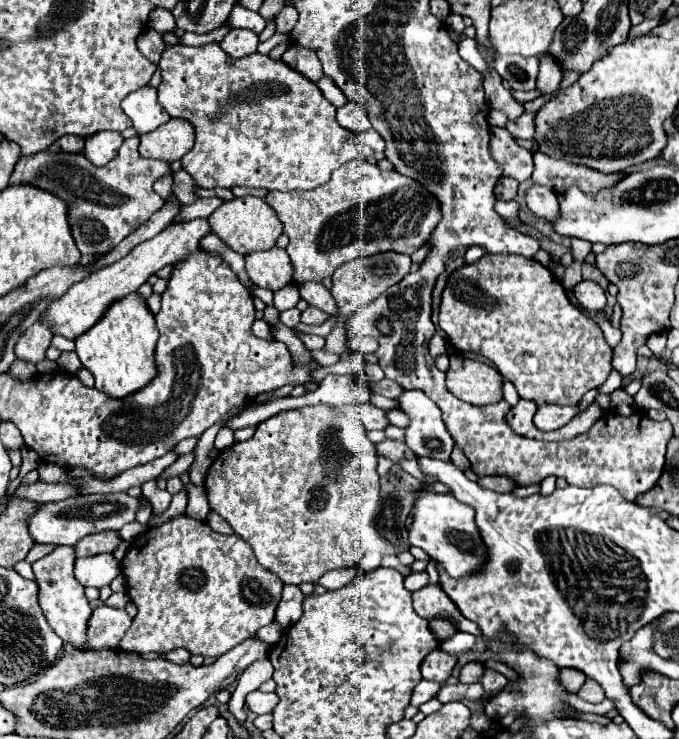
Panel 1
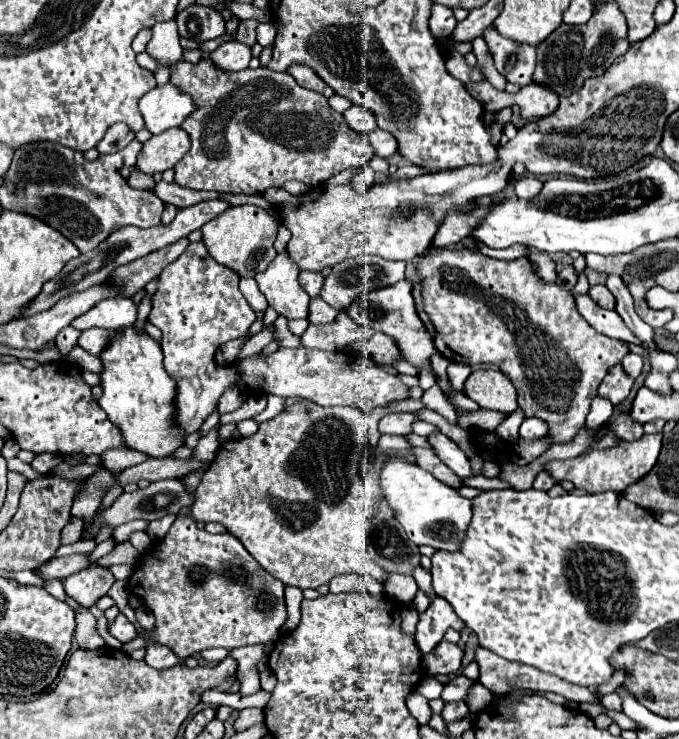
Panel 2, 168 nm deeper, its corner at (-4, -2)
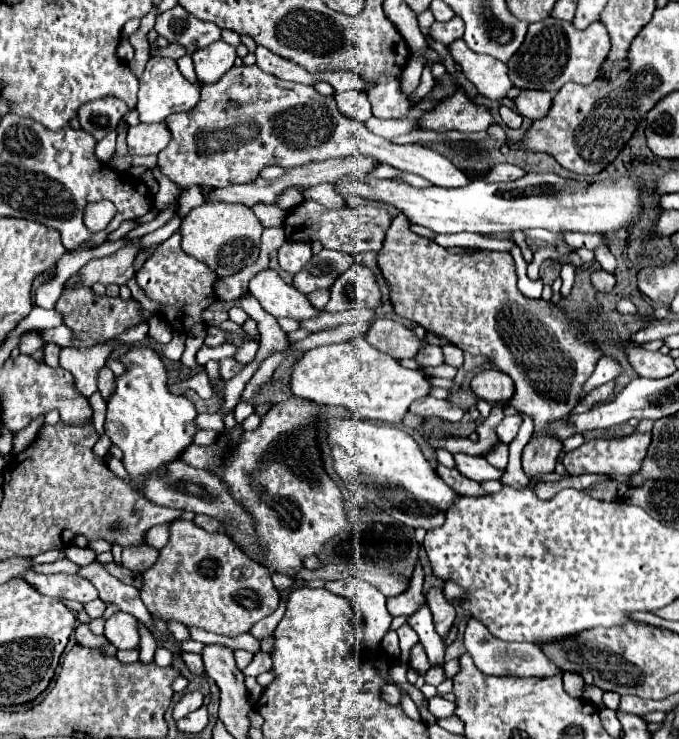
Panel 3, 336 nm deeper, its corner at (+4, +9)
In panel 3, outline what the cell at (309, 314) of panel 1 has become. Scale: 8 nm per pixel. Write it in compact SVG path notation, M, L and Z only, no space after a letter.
M315 289L307 297L309 297L309 301L311 301L311 305L315 309L323 309L327 305L327 301L329 301L329 289Z

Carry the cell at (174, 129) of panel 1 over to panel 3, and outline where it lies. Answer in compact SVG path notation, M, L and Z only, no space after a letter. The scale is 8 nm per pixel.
M139 123L127 131L127 147L131 155L157 155L171 141L171 133L163 123Z

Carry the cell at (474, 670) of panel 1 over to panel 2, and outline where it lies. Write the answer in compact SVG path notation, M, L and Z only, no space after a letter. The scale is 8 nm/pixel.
M457 674L451 678L451 682L443 688L441 698L445 702L455 702L455 700L467 700L467 694L471 692L471 686L475 684L475 680L469 680L463 674Z

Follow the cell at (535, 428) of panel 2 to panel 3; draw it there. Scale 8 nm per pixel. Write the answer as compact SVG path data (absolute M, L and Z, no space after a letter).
M519 415L503 417L503 421L495 427L495 433L497 433L499 441L501 441L501 443L511 443L511 441L517 437L519 425L521 425L521 417L519 417Z

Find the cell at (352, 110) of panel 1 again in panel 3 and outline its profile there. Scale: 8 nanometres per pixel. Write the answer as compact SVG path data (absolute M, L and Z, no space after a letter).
M353 89L353 91L345 91L345 93L335 93L335 101L337 101L339 111L347 117L353 117L361 123L365 123L371 117L371 103L369 103L365 91Z

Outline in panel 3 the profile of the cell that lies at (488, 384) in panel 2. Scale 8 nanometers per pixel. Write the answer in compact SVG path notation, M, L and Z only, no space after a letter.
M489 369L489 371L481 371L473 377L471 381L471 389L477 397L489 401L489 403L499 403L499 401L509 401L515 393L513 381L509 375Z

